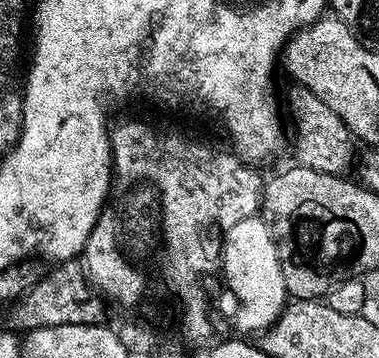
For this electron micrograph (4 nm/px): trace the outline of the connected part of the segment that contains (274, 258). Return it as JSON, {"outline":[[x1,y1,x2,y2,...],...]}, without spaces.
{"outline":[[260,216,243,219,227,229,223,239,222,273,240,306,235,313,235,323,241,330,259,333,279,318,287,304,288,291,271,230]]}

